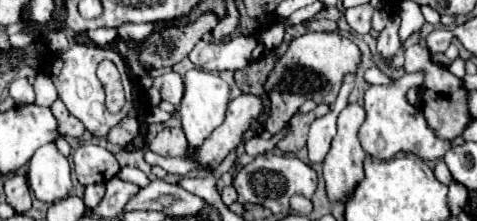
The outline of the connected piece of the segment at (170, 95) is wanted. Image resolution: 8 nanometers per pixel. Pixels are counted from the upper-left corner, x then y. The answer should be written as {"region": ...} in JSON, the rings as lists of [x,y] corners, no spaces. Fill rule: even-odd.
{"region":[[[169,72],[155,78],[156,87],[161,90],[161,98],[171,102],[173,106],[179,106],[183,98],[183,78],[177,72]]]}

